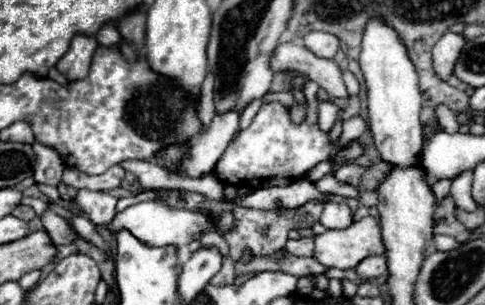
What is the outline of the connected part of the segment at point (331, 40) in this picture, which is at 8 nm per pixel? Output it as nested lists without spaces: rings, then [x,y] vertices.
[[[325,31],[307,33],[303,39],[305,39],[305,47],[307,47],[309,51],[313,51],[317,57],[333,59],[335,53],[339,51],[339,39],[337,39],[335,35],[325,33]]]

